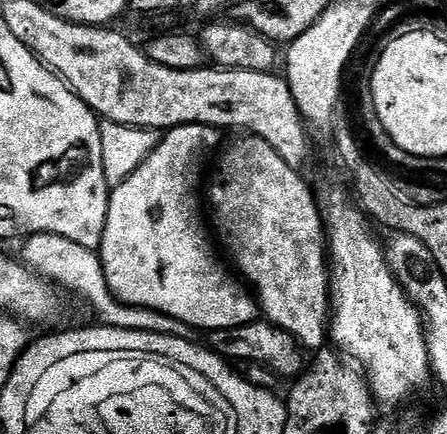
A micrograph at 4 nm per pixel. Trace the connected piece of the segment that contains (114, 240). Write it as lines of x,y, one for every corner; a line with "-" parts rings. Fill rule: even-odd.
189,124
169,129
144,163
127,180
113,185
100,249
108,286
118,299
125,304
133,304
135,308
151,308
154,312
162,312
178,321
179,325
191,324
194,328
205,330
244,326
260,316
258,302
251,289
229,267
226,269
222,265
218,257
219,249
208,231
207,221
205,224
198,217
198,211
204,208
203,201
202,204
198,201
198,187
204,184
202,167
210,155
213,157
219,151
218,136
219,129
207,124

